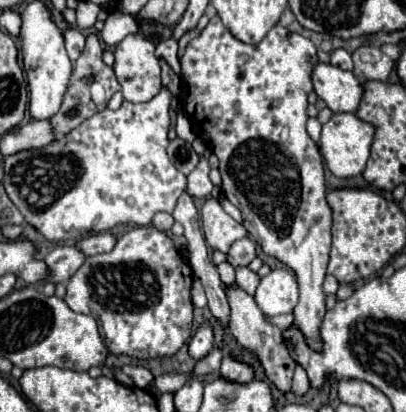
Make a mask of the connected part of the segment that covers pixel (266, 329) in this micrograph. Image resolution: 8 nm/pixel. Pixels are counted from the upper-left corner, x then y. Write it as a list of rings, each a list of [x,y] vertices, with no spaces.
[[[239,287],[229,289],[227,297],[229,297],[229,305],[231,305],[231,323],[229,323],[231,335],[237,339],[237,343],[245,351],[255,355],[255,359],[265,369],[265,375],[267,375],[269,383],[273,383],[281,393],[291,391],[291,379],[293,379],[293,371],[295,371],[295,361],[289,357],[287,347],[281,341],[281,329],[265,321],[263,311],[255,305],[255,299],[251,295],[247,295],[243,289],[239,289]]]

